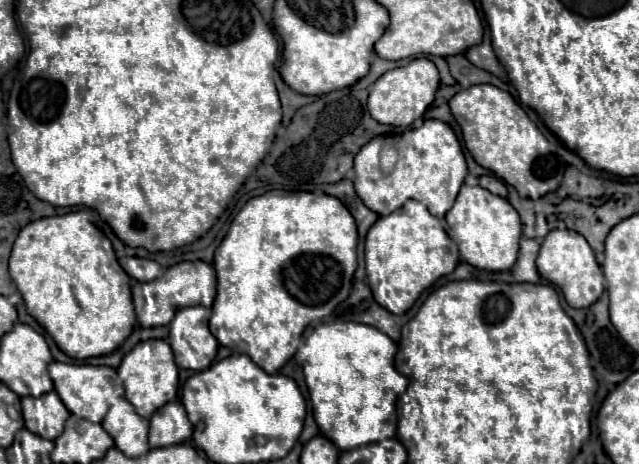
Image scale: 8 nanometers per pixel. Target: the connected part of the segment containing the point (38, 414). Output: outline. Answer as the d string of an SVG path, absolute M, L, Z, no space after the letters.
M48 392L40 398L22 398L22 414L24 426L46 440L56 440L70 416L56 392Z

